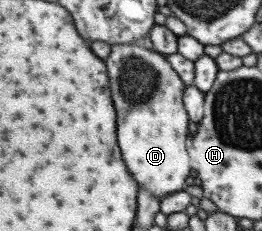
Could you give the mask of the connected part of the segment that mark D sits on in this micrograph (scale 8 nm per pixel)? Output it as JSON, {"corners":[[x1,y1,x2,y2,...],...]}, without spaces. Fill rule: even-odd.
{"corners":[[142,44,112,45,112,52,106,60,112,100,118,114,118,144,122,150,122,158,134,176,134,180,148,188,161,200,176,191,184,191,186,178,194,167,191,164,187,145,190,141,188,132,188,113,183,103,185,84,179,74,172,68,165,55,150,50]]}

